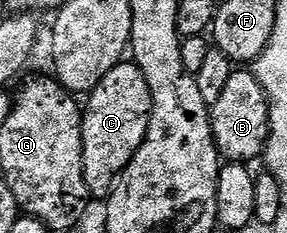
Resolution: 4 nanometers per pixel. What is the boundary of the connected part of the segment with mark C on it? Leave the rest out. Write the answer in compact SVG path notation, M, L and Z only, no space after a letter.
M121 62L98 82L82 108L82 166L89 197L111 196L124 167L132 161L142 146L150 126L152 95L142 70L134 62Z

